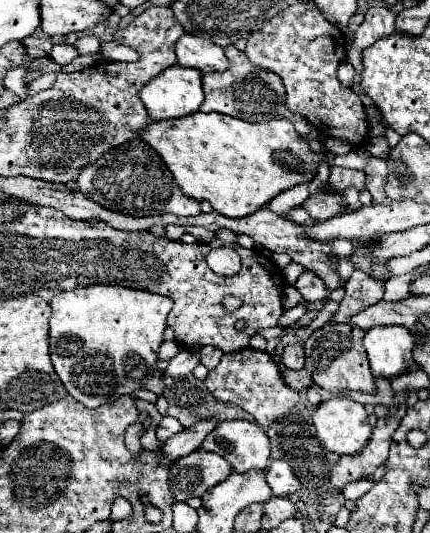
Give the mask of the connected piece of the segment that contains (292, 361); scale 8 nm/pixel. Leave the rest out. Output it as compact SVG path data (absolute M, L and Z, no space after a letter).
M298 343L286 345L284 353L282 353L282 363L288 369L302 369L304 367L304 349L302 349L302 345L298 345Z

